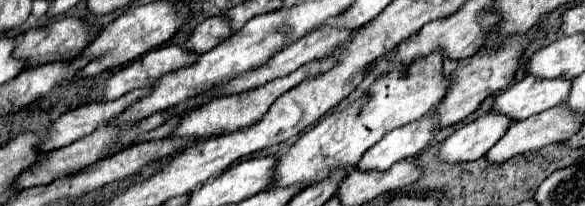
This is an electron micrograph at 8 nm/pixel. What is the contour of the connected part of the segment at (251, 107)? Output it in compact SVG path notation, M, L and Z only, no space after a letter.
M327 57L327 59L317 59L315 63L307 63L303 67L299 67L297 71L293 71L291 75L285 75L285 77L279 77L279 79L273 79L271 83L265 83L261 87L255 87L251 91L243 91L241 95L227 95L227 97L217 97L217 99L211 99L207 101L205 105L193 109L191 113L187 113L183 117L183 121L179 123L175 135L179 137L197 137L197 139L207 139L211 135L221 135L221 133L233 133L237 129L243 129L243 127L249 127L253 123L257 123L267 111L269 107L273 105L273 101L277 97L281 97L285 91L297 87L299 83L307 81L307 79L315 79L319 75L323 75L325 71L329 71L333 65L337 63L335 57Z

